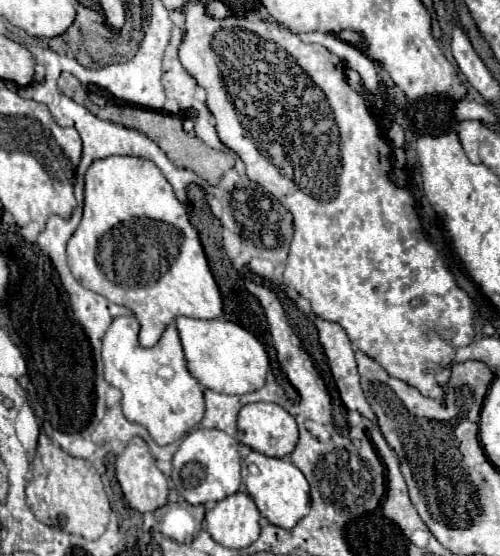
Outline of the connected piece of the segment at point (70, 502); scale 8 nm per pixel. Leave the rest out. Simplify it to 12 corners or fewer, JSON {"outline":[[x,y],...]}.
{"outline":[[38,438],[26,504],[42,524],[102,536],[110,502],[92,462]]}

